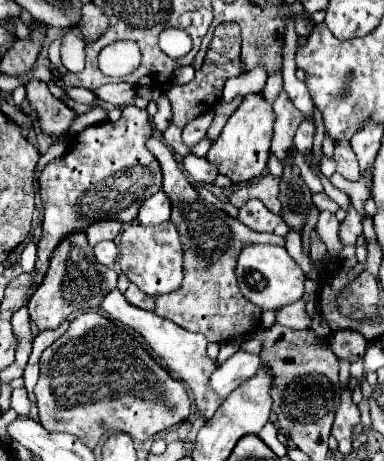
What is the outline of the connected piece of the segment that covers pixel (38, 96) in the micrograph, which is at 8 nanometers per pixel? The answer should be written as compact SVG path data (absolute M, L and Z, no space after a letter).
M31 79L27 85L27 101L33 109L33 115L39 121L43 133L61 137L69 131L73 121L79 117L71 107L67 107L61 99L53 97L47 83Z

